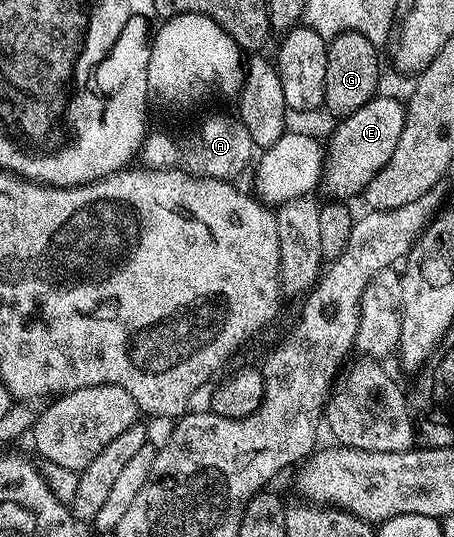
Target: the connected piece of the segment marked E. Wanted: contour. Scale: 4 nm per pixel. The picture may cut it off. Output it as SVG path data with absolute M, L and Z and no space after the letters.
M377 94L375 99L371 99L362 109L358 109L352 115L345 115L337 122L332 134L326 139L326 154L324 156L324 174L322 176L322 191L328 197L335 197L340 201L351 200L351 195L359 196L365 187L370 185L370 181L390 161L390 153L398 149L398 137L402 137L404 128L404 114L406 107L392 95Z

